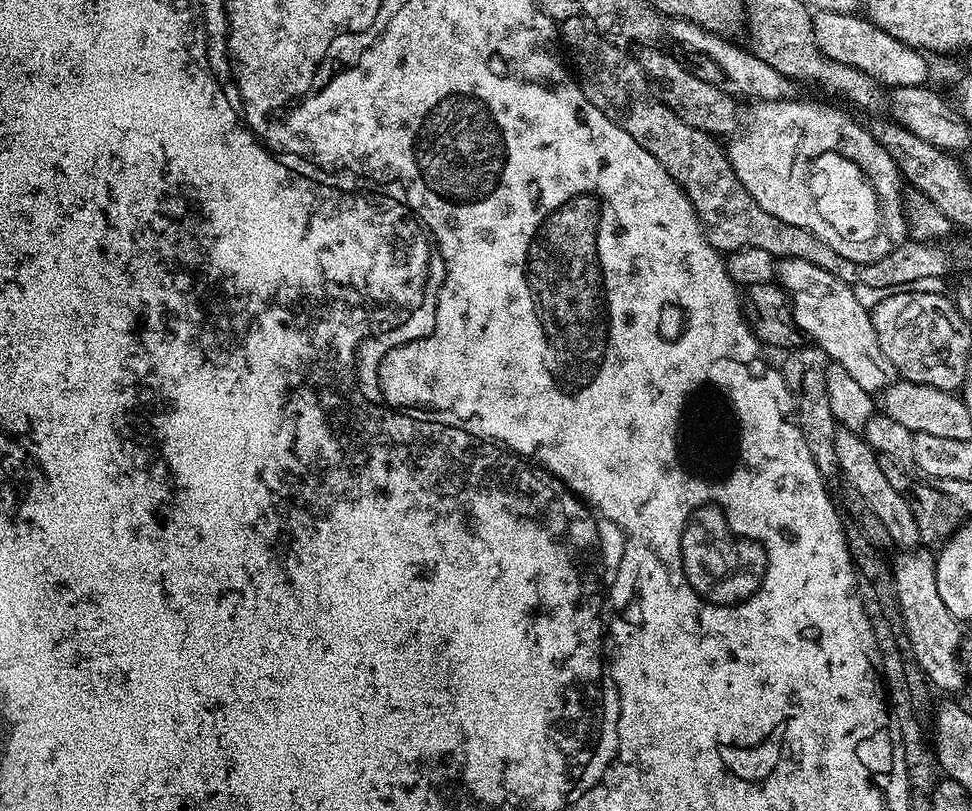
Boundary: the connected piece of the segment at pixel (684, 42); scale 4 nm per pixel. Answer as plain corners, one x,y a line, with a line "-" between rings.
669,19
666,24
666,36
669,36
674,43
681,44
688,52
706,54
706,58
714,58
714,62
718,62
718,66
722,66
725,81
729,85
732,83
731,87
741,97
743,97
742,95
749,96
749,101
791,100
797,95
794,81
778,74
778,70
774,70
774,66
766,66
766,62
762,62
762,58
758,58
751,50
747,50
745,47
744,49
739,48
731,39
718,36
694,22

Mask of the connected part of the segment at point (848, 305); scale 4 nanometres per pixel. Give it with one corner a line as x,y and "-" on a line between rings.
789,256
777,263
775,279
790,297
794,322
815,347
828,355
831,363
842,366
871,394
879,394
893,384
898,376
896,367
882,354
871,311
856,297
857,289
853,285
834,278
830,270
822,270
822,266
814,266
814,262

